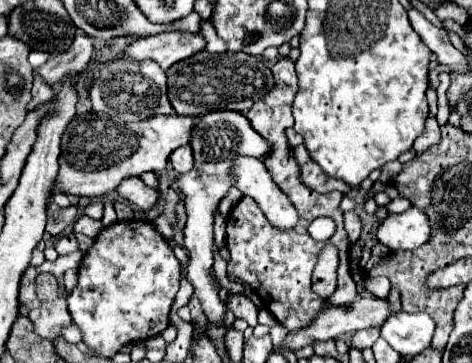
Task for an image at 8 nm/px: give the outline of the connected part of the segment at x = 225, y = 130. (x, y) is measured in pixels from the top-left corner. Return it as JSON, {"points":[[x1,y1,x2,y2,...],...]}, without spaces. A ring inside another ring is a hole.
{"points":[[218,110,208,112,194,120,190,146,194,152,194,168,188,174,178,176,178,188,186,196,186,228,184,228,184,246,188,248,190,266,188,266,188,280,194,286,196,296,202,302,202,310,210,322,222,322,226,306,218,300,218,284,212,278,212,264,214,264,214,216,218,212,220,200,232,188,232,162,238,156,252,156,252,158,266,158,270,154,272,144,252,130,252,124,242,112,232,110]]}

